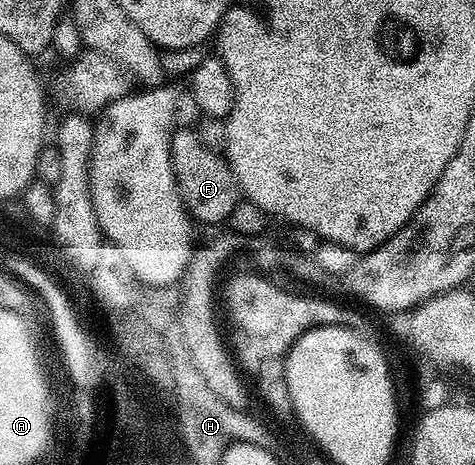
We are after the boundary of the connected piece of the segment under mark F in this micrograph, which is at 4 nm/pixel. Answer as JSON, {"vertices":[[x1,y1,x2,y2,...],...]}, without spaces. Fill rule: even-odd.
{"vertices":[[178,127,175,128,174,138,170,141,170,158,182,202,185,203,191,218,195,222,203,221,206,225,229,222,232,207,236,207,240,199,240,190,234,170,225,156,204,147,204,143,200,143,200,135,193,128]]}

